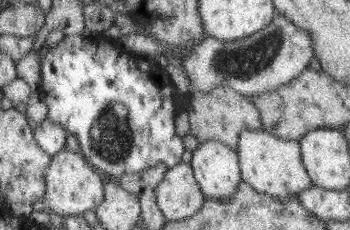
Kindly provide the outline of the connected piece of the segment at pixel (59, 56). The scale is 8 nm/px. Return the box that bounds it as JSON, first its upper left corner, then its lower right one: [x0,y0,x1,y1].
[41,34,186,178]

